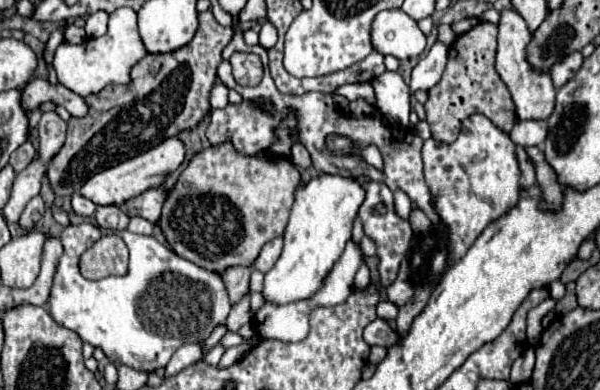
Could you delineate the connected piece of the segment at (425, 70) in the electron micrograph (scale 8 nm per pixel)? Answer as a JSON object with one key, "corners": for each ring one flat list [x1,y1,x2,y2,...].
{"corners":[[435,41,431,51,413,69,413,75,411,75,411,81,409,81,409,91,411,93,415,93,417,89,427,91,433,85,437,85,437,81,441,79,441,73,445,71,447,53,449,53,449,47,441,41]]}

